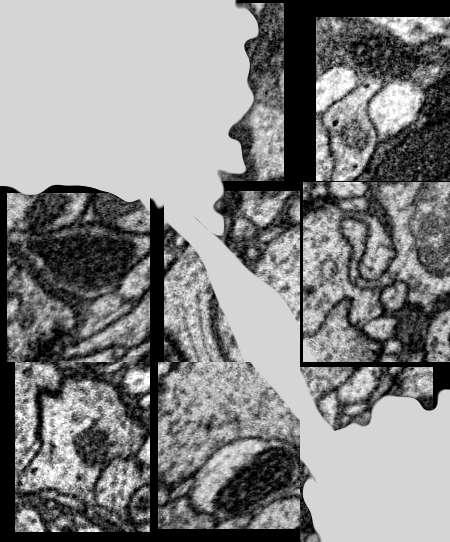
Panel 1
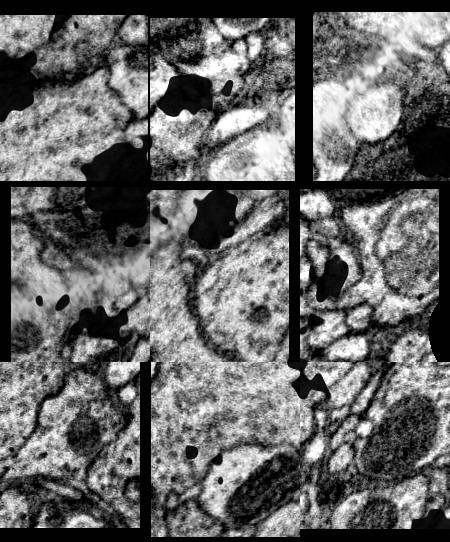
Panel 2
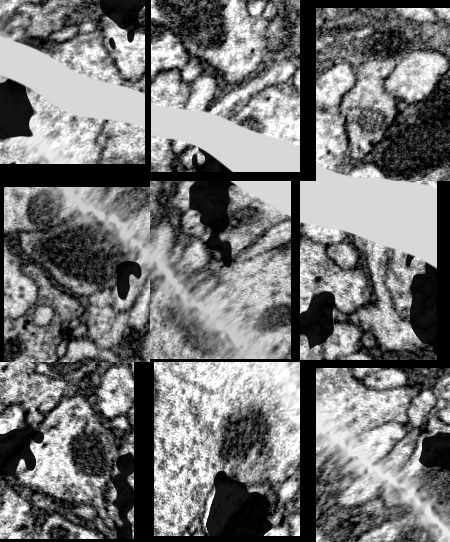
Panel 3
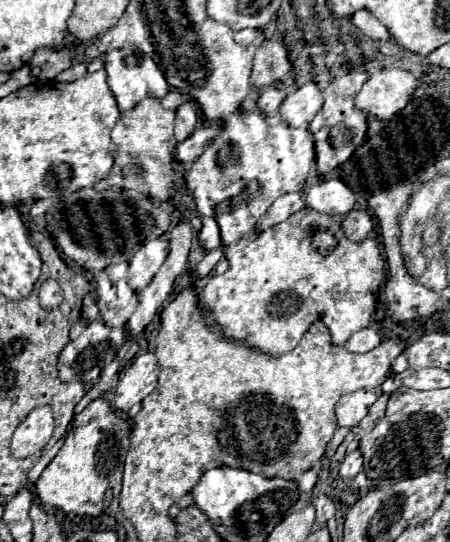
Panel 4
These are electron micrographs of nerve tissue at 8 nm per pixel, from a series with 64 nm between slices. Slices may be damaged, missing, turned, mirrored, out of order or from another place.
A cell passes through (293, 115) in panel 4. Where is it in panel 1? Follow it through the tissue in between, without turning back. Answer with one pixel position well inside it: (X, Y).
(337, 81)

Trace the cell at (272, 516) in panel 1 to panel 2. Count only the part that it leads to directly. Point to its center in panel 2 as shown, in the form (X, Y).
(287, 522)

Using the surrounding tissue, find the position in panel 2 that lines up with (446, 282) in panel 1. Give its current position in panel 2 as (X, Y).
(413, 304)

